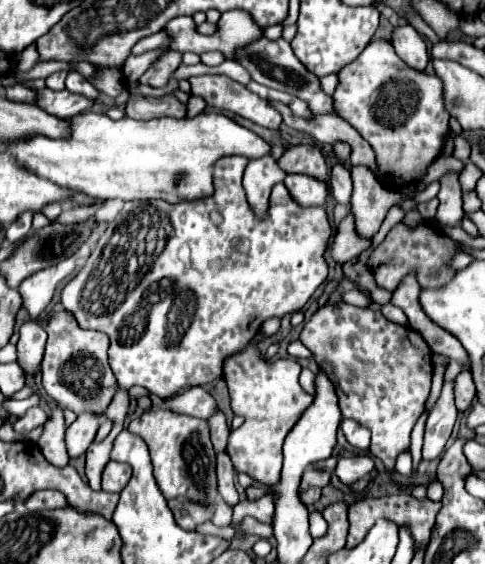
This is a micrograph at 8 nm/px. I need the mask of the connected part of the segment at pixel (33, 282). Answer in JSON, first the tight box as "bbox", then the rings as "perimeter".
{"bbox":[17,255,79,319],"perimeter":[[[71,255],[65,261],[59,261],[57,265],[49,267],[49,269],[41,269],[21,281],[17,291],[23,299],[23,307],[31,315],[31,319],[37,319],[41,315],[41,311],[49,305],[57,285],[61,281],[65,281],[69,275],[73,275],[77,257],[79,255]]]}

